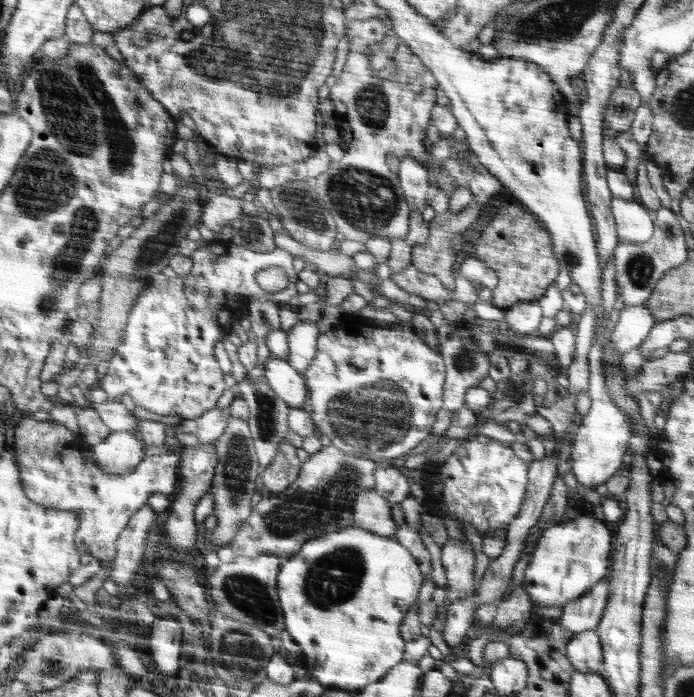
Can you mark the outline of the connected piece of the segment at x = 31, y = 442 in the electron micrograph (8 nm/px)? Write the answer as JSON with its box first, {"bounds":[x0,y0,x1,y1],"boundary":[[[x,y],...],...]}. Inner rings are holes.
{"bounds":[13,417,182,562],"boundary":[[[33,417],[20,419],[16,425],[13,426],[13,444],[17,460],[20,461],[26,495],[49,510],[75,511],[81,516],[76,545],[78,552],[88,559],[112,562],[116,552],[116,539],[126,528],[130,517],[147,504],[148,497],[154,492],[169,495],[176,493],[176,486],[179,486],[178,468],[182,470],[182,448],[170,454],[147,456],[130,474],[116,476],[98,467],[92,445],[88,445],[79,433],[73,435],[65,425],[56,421],[38,421]],[[80,448],[89,451],[86,462],[82,460]]]}

